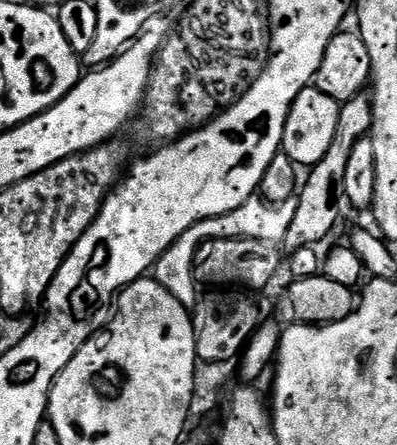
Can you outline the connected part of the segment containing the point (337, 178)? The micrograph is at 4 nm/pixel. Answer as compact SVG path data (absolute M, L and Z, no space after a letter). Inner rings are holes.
M366 93L358 94L353 100L342 103L337 116L337 133L333 135L333 144L329 152L321 156L315 166L310 167L307 179L302 179L297 190L299 203L297 212L289 223L289 232L285 232L281 246L284 251L294 252L306 246L318 247L335 230L339 222L339 202L344 201L343 185L345 184L345 167L349 165L349 155L357 148L357 140L368 137L371 123L374 120L374 108Z

